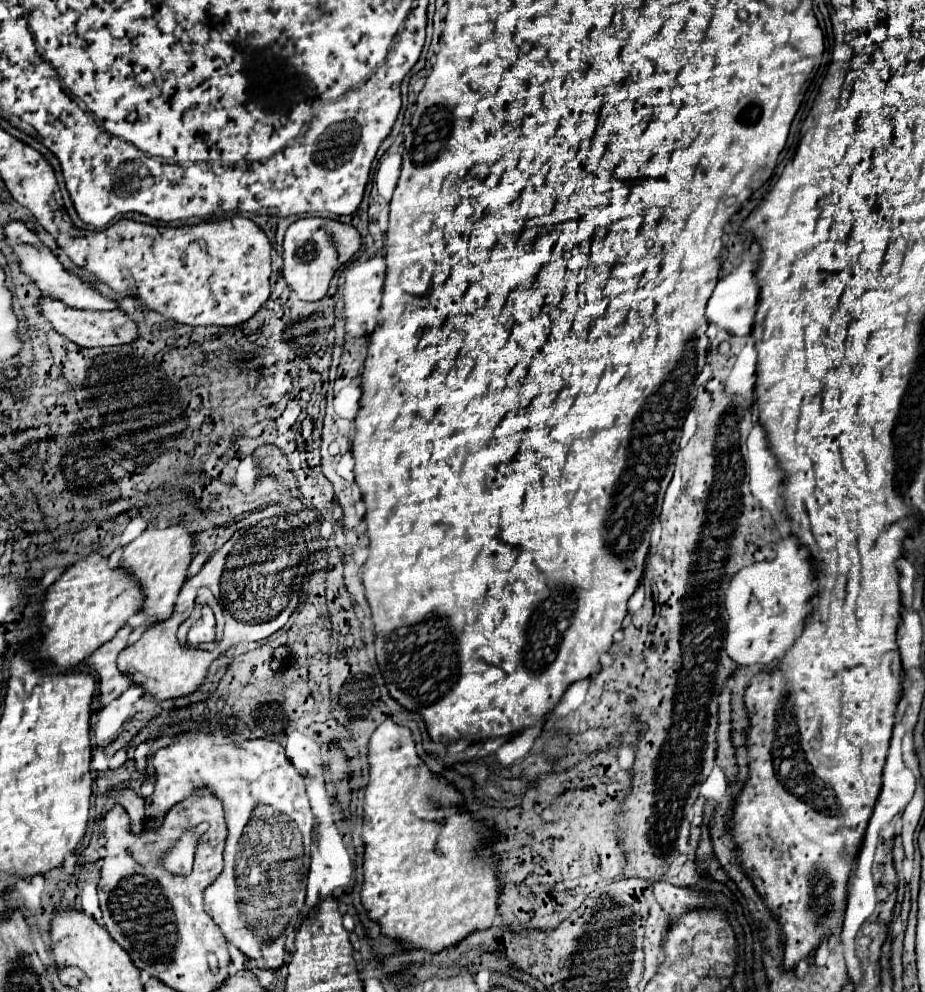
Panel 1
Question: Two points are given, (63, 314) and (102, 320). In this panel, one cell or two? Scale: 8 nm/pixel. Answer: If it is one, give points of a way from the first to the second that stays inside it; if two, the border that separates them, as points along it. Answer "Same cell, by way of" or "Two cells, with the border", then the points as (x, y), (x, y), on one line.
Same cell, by way of (83, 315)

